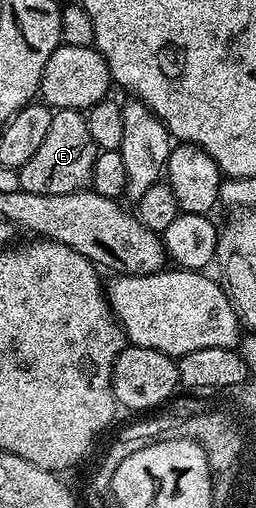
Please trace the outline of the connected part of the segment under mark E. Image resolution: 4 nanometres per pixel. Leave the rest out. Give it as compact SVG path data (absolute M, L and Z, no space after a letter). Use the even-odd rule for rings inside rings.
M56 110L50 120L50 132L38 152L20 169L20 189L39 194L72 194L92 181L92 169L98 153L90 136L87 117L78 110Z

